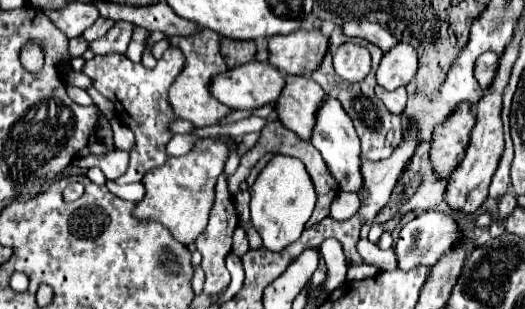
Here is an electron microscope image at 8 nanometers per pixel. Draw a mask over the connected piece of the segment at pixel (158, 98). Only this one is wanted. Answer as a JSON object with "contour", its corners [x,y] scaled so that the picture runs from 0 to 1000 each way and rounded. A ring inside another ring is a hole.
{"contour":[[[324,149],[312,168],[312,181],[301,194],[301,214],[293,227],[282,227],[270,207],[248,201],[236,175],[179,181],[175,194],[164,201],[160,239],[168,239],[179,259],[179,285],[190,304],[198,304],[202,317],[213,317],[213,330],[221,337],[225,388],[236,395],[236,408],[244,408],[259,440],[259,479],[248,492],[248,531],[244,531],[248,570],[221,576],[225,595],[270,589],[259,576],[274,563],[274,544],[263,544],[263,531],[274,531],[278,492],[282,485],[293,492],[297,479],[309,479],[328,447],[324,401],[339,382],[320,330],[320,291],[335,259],[335,246],[347,233],[347,220],[350,220],[350,175],[343,168],[343,155],[331,155],[331,149]]]}

